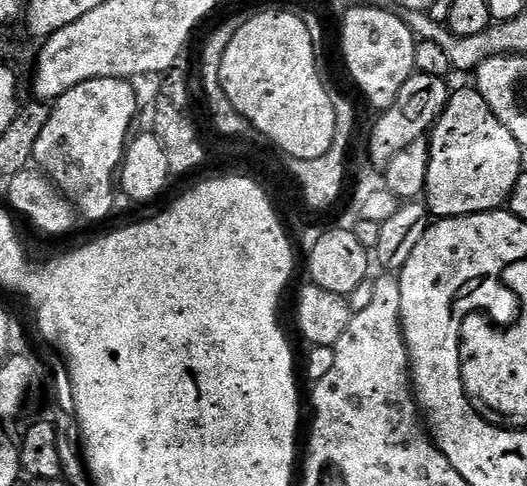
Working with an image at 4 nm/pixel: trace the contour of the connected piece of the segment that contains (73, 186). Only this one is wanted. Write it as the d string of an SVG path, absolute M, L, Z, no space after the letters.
M89 79L80 85L76 85L72 89L68 89L60 98L53 100L50 120L48 125L44 125L43 132L40 133L40 138L36 141L36 149L34 150L34 163L48 176L51 183L70 200L75 212L79 216L82 215L86 219L106 219L110 215L110 210L114 207L114 191L116 195L116 187L110 182L115 182L116 172L121 168L123 158L128 146L128 140L131 138L132 130L130 126L134 123L134 118L138 115L138 95L134 92L135 84L125 79Z

